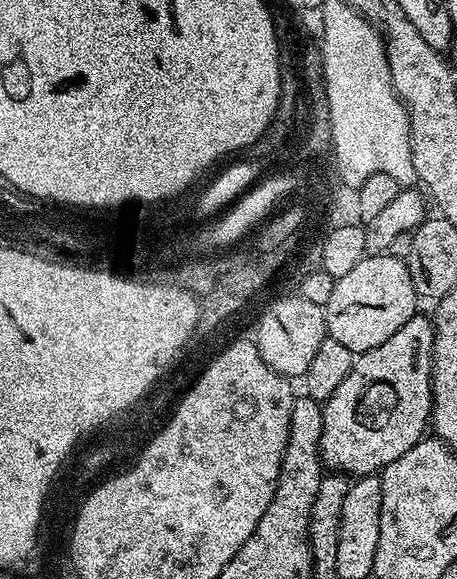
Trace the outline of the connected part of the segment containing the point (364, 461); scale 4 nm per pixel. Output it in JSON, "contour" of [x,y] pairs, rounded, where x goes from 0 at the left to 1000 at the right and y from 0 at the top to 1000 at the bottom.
{"contour":[[[912,542],[834,598],[779,613],[755,660],[707,698],[698,791],[726,817],[810,822],[928,758],[943,724],[943,613],[952,561]]]}

